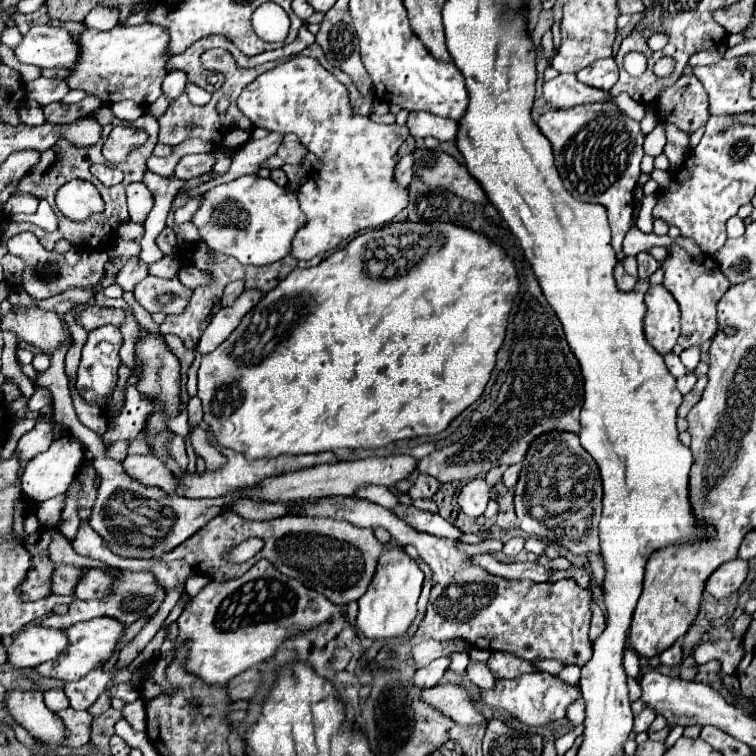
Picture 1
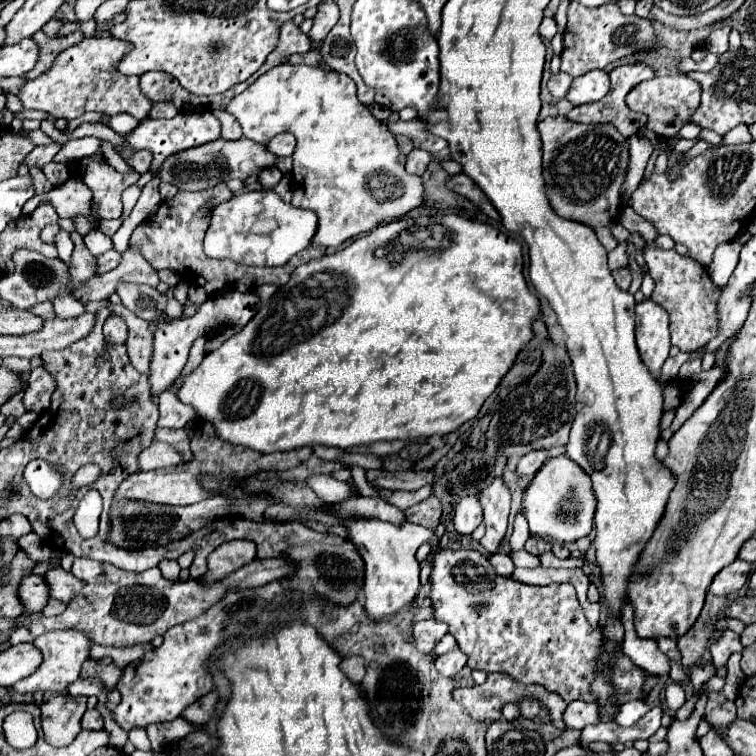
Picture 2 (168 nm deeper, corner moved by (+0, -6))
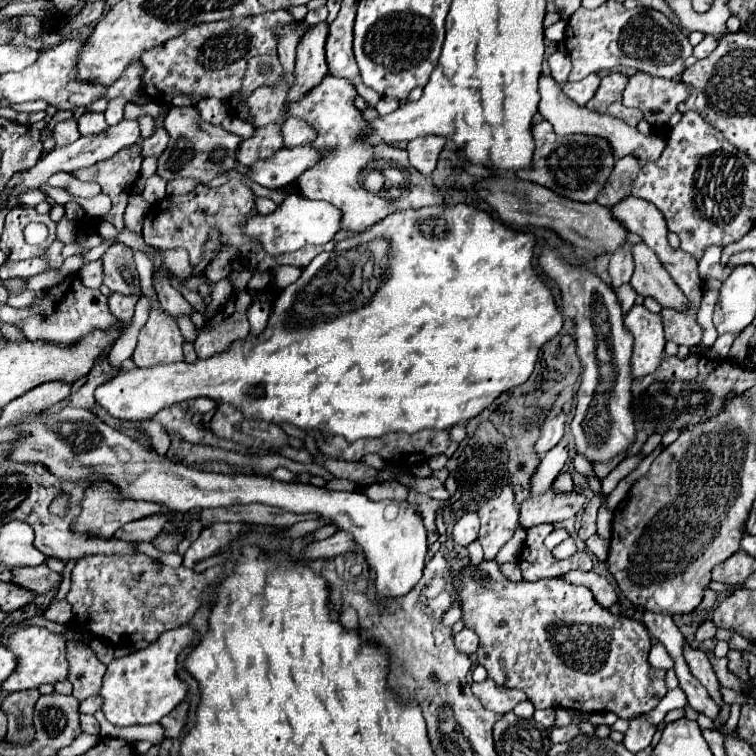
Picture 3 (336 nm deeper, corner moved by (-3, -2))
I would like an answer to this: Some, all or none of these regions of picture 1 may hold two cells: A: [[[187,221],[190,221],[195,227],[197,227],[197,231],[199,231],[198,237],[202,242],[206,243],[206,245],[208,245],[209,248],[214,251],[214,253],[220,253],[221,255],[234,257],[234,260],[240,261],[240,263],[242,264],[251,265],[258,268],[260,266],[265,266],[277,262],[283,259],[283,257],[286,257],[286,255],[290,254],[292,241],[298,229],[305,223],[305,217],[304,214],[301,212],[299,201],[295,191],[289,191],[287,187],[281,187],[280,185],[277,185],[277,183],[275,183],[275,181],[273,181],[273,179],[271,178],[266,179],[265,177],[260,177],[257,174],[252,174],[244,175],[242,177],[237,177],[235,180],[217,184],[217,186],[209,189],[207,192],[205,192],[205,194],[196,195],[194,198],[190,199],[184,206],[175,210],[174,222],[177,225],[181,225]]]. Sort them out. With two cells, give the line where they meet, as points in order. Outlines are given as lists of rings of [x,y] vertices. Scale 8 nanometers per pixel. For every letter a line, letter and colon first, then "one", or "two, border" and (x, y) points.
A: two, border (202, 194), (196, 208), (190, 221)

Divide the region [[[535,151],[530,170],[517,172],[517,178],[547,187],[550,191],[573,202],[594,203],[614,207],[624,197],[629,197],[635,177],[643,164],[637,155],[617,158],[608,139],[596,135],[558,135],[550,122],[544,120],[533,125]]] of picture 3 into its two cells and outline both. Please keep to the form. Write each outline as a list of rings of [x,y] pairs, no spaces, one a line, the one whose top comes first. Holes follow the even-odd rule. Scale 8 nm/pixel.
[[[544,120],[533,125],[535,151],[530,170],[517,172],[517,178],[547,187],[550,191],[573,202],[594,203],[606,186],[616,164],[616,154],[608,139],[596,135],[558,135],[550,122]]]
[[[631,154],[617,158],[610,178],[608,178],[604,189],[600,191],[596,202],[611,208],[624,197],[629,197],[635,177],[640,173],[642,166],[637,155]]]

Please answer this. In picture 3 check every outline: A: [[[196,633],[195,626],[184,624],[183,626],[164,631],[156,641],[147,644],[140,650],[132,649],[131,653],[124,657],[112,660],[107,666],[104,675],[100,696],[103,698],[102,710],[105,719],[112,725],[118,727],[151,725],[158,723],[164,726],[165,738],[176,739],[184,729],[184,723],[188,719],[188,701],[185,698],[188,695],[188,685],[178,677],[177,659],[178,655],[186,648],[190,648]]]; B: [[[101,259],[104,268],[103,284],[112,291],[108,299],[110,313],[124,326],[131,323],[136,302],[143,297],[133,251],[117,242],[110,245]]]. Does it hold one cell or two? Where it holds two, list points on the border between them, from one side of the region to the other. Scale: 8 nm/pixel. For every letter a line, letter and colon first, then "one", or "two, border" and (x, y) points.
A: two, border (184, 700), (171, 711), (158, 721)
B: two, border (112, 292), (134, 294), (138, 298)

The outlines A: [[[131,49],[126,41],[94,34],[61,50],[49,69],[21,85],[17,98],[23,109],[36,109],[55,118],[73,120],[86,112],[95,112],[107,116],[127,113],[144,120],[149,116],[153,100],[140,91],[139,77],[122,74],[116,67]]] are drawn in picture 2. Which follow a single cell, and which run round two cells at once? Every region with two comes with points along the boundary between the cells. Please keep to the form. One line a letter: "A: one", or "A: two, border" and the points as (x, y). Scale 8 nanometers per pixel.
A: one

